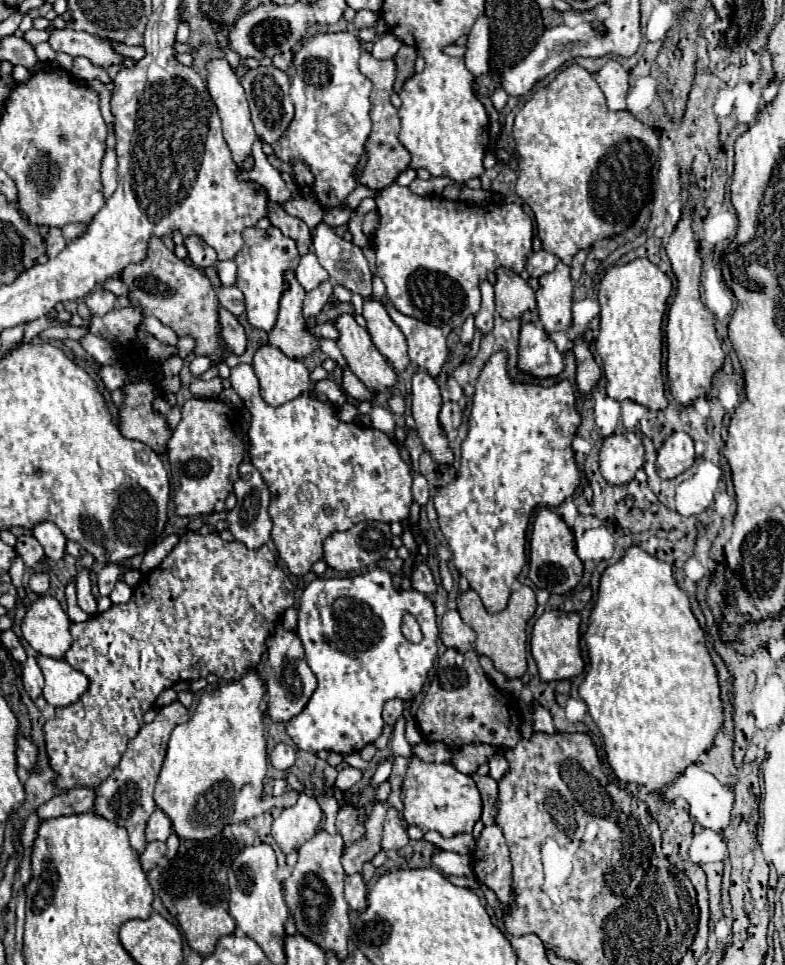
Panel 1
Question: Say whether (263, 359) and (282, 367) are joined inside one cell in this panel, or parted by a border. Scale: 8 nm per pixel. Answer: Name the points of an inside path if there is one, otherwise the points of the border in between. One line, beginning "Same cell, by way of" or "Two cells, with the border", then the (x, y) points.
Same cell, by way of (272, 360)

